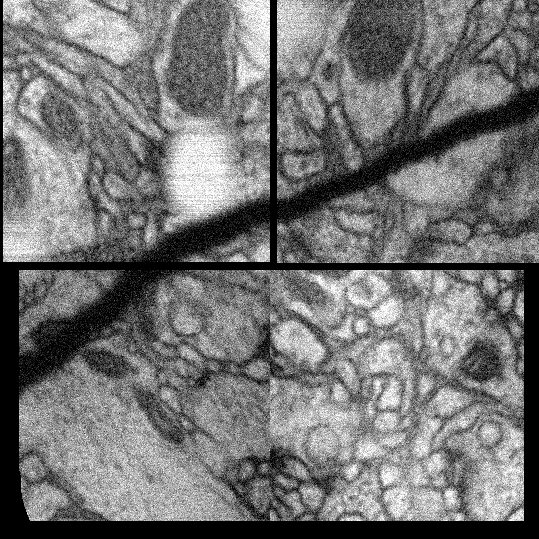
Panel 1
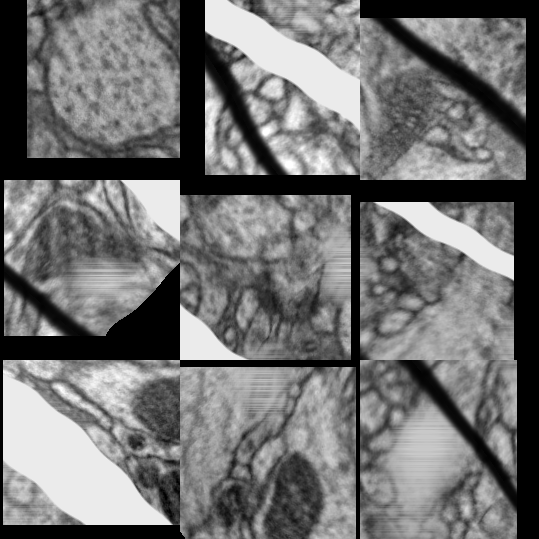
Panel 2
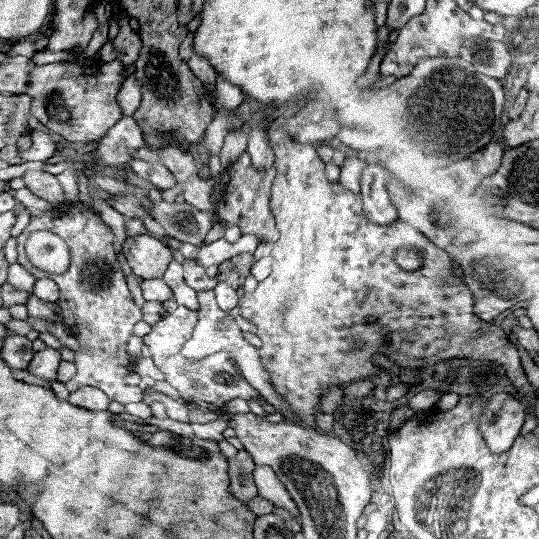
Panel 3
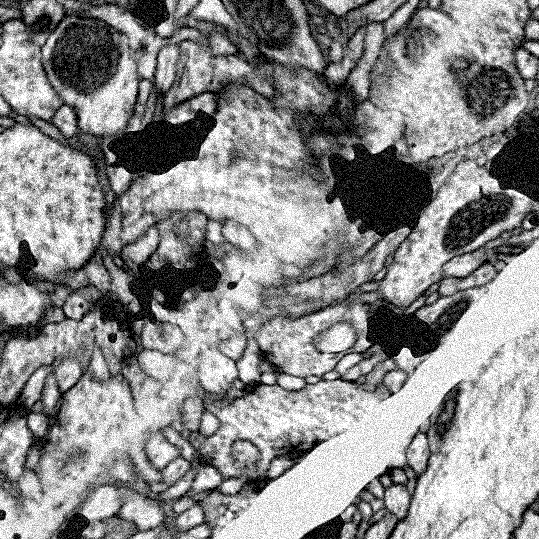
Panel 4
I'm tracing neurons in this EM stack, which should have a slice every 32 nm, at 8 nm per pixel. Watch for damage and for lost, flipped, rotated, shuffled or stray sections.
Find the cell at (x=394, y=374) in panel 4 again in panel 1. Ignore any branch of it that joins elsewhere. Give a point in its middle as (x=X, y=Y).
(x=169, y=396)

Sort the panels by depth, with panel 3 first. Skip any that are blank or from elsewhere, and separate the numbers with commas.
3, 2, 1, 4

